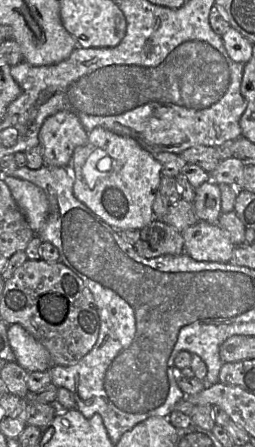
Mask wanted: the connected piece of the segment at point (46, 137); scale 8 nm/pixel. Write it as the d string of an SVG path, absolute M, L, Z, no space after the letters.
M62 110L45 119L39 131L39 141L44 165L71 167L73 153L77 147L86 145L88 132L77 115Z

